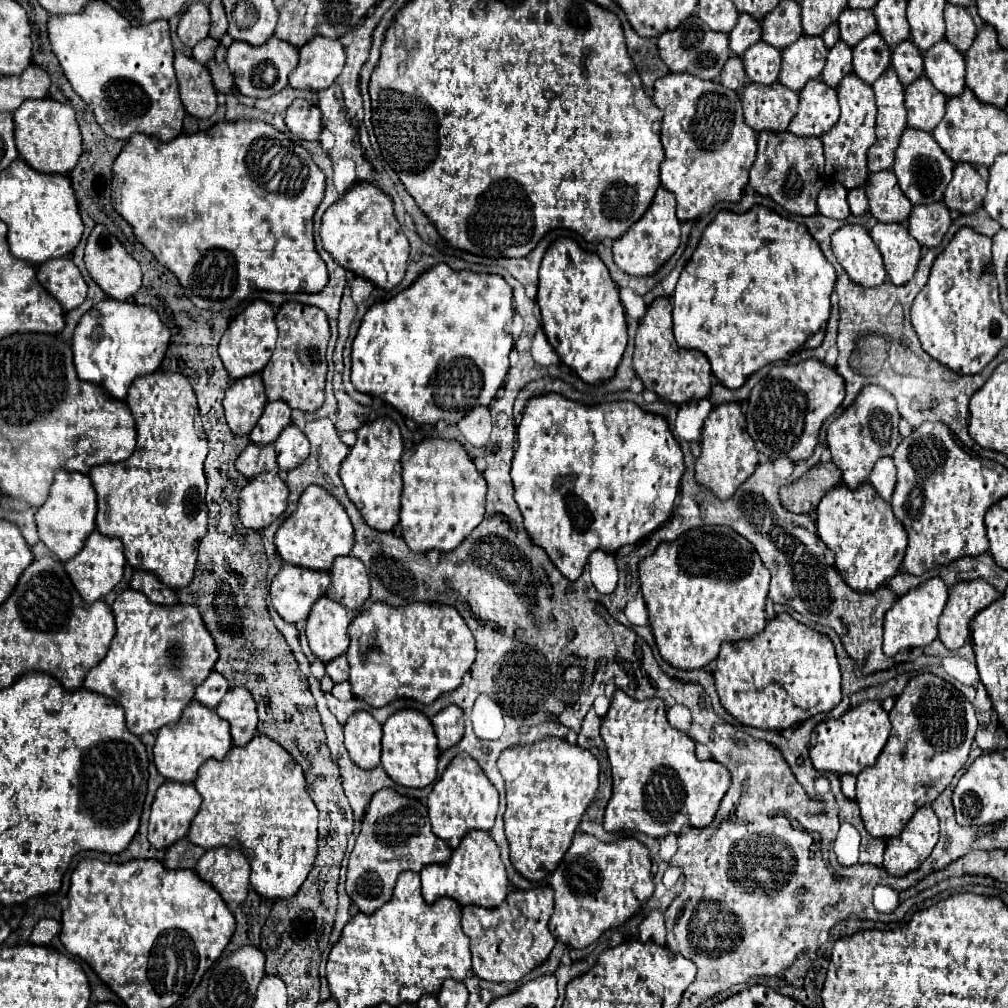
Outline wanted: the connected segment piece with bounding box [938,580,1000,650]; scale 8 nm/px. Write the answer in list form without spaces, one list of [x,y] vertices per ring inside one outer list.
[[[986,580],[958,582],[950,588],[948,604],[938,622],[938,638],[950,650],[962,648],[970,638],[970,620],[1000,598],[1000,592]]]

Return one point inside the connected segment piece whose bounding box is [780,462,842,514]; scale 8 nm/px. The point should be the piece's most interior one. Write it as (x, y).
(801, 497)

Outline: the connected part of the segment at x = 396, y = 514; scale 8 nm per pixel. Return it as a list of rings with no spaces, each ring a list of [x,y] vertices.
[[[378,418],[372,424],[362,426],[356,432],[358,440],[350,448],[348,458],[342,462],[340,478],[344,482],[348,498],[356,504],[364,522],[378,532],[392,532],[400,522],[400,496],[402,496],[402,476],[400,476],[400,456],[404,450],[398,426],[390,418]]]

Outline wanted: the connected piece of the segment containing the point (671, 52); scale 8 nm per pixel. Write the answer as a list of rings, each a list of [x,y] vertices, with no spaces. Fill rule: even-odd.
[[[690,16],[684,22],[684,28],[664,32],[658,38],[658,50],[670,72],[688,72],[688,74],[702,76],[706,80],[718,80],[724,62],[732,56],[728,46],[728,36],[724,32],[714,32],[706,28],[706,24],[698,20],[698,16]]]

